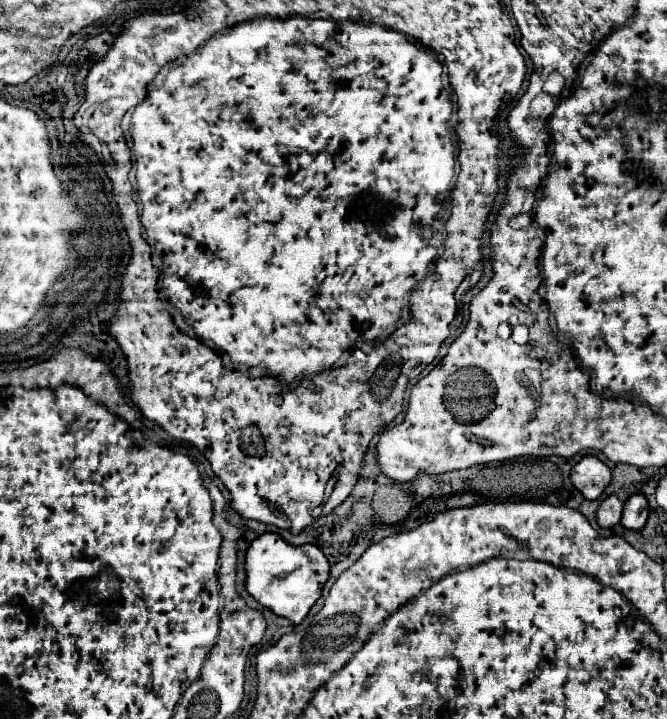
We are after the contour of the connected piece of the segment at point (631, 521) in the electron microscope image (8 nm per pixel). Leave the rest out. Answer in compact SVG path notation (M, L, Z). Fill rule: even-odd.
M633 494L625 504L623 504L623 516L621 524L629 530L641 530L647 522L647 498L643 494Z

